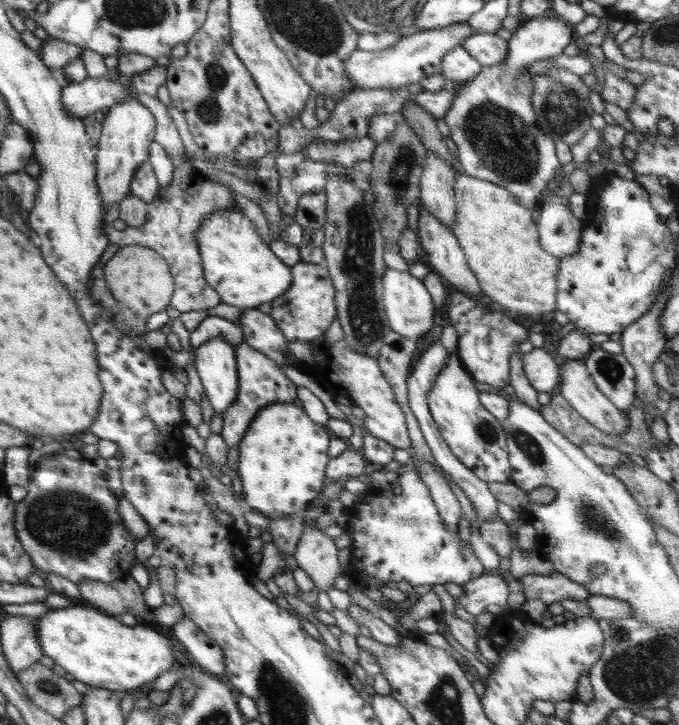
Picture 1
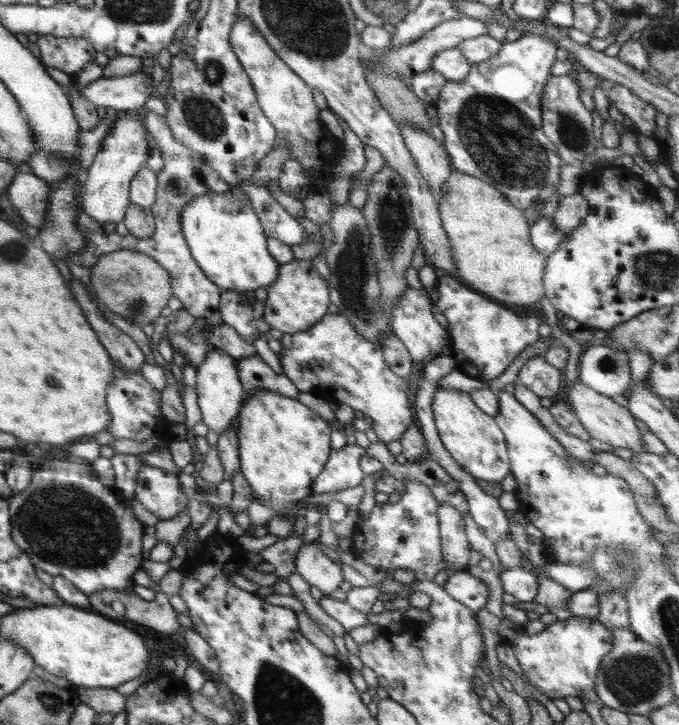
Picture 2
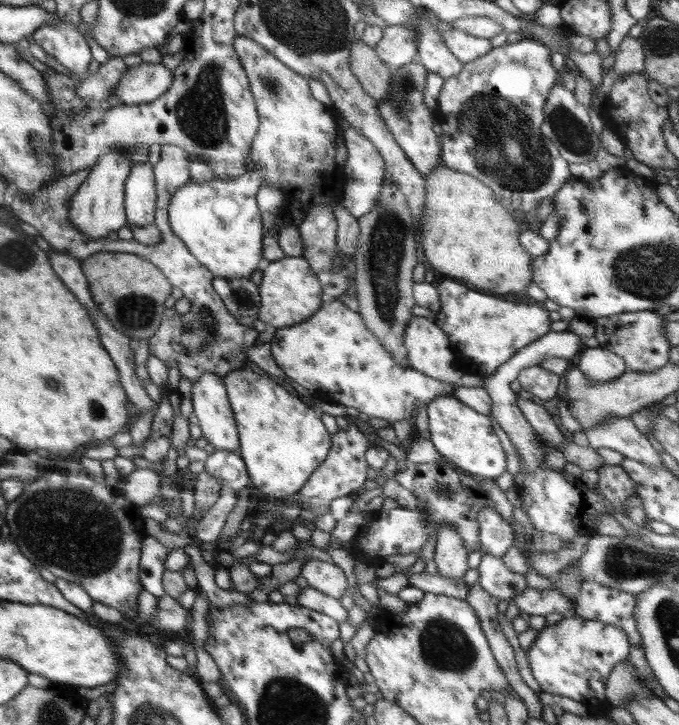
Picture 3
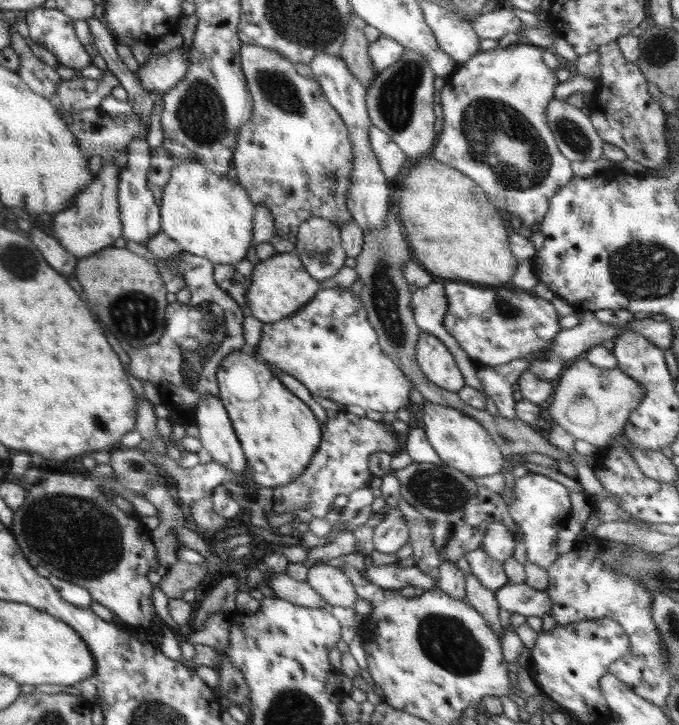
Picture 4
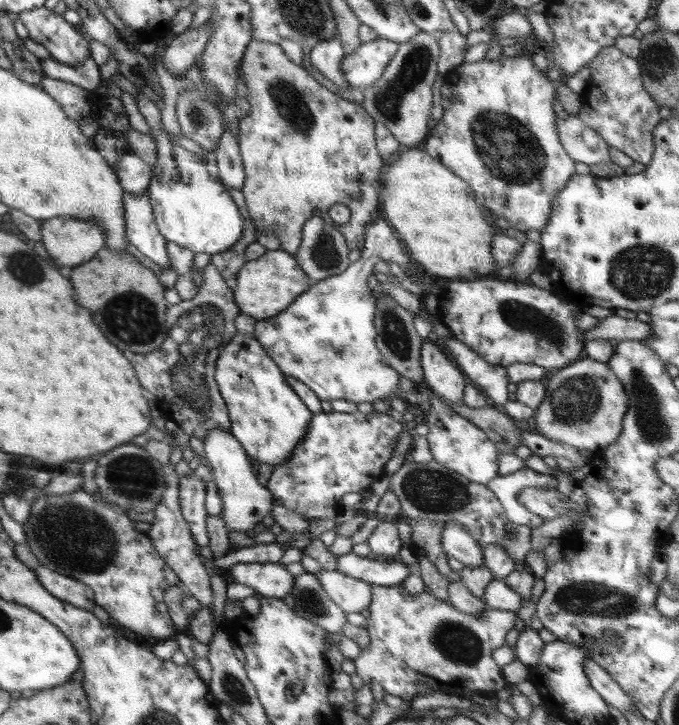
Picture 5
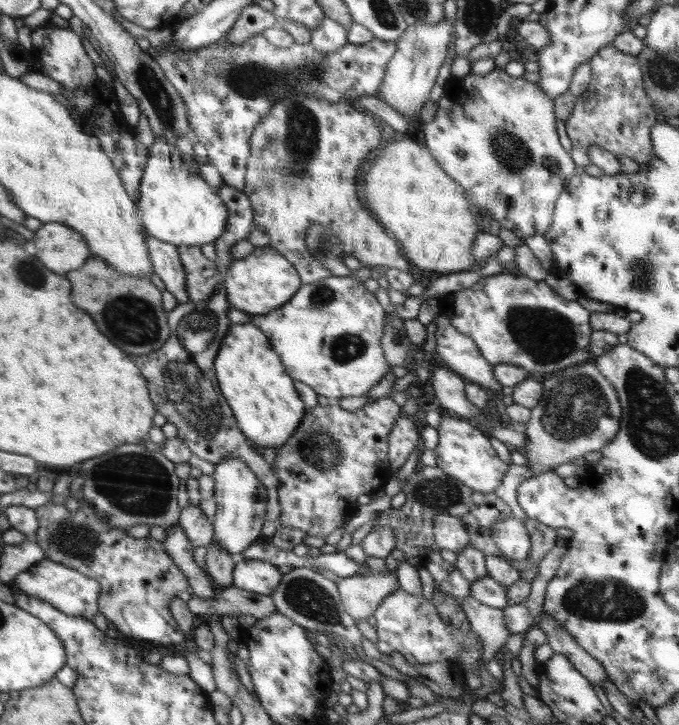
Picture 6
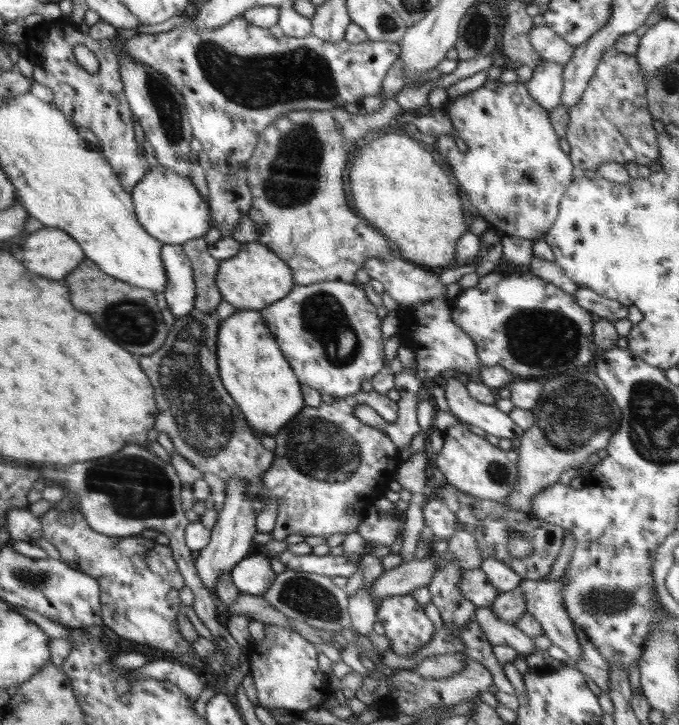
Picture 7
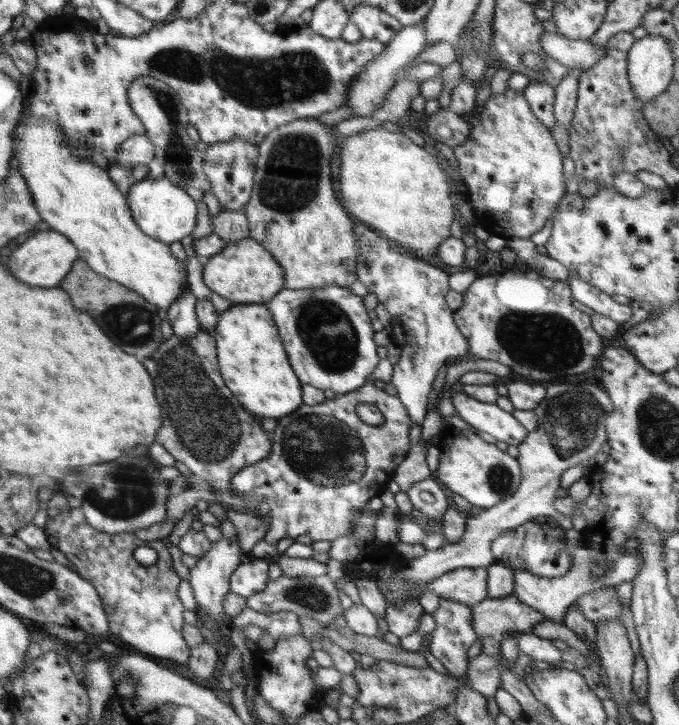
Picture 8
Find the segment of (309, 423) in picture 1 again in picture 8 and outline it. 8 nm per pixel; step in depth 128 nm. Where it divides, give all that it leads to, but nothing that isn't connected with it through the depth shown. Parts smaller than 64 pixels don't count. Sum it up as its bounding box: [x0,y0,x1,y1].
[213,304,302,419]

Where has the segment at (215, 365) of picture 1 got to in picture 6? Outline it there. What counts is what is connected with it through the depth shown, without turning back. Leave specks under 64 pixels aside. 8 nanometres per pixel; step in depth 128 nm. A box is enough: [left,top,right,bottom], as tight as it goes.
[212,455,267,559]

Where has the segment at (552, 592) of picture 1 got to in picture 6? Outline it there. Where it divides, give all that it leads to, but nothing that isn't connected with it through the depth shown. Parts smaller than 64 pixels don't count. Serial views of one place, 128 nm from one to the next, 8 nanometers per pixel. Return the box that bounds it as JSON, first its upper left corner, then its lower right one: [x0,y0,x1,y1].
[433,514,471,554]

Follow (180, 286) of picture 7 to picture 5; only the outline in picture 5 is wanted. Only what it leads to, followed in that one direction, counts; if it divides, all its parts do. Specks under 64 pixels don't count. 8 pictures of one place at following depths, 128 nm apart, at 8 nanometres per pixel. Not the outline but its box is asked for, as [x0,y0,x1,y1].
[122,191,171,268]

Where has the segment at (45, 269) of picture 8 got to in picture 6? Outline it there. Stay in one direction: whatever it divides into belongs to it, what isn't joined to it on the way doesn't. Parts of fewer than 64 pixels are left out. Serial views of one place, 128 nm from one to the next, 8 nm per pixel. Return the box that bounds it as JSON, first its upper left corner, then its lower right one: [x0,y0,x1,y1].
[29,221,91,275]

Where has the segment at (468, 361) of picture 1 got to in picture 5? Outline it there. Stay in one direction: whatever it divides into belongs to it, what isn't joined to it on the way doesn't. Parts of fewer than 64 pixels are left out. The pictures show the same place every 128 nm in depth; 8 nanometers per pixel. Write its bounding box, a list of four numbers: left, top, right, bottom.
[440,276,584,371]

